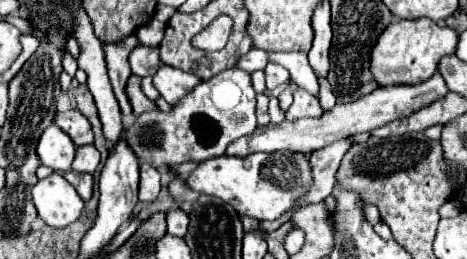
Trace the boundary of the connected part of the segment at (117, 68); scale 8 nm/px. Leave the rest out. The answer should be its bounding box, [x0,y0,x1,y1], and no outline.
[103,34,139,128]

